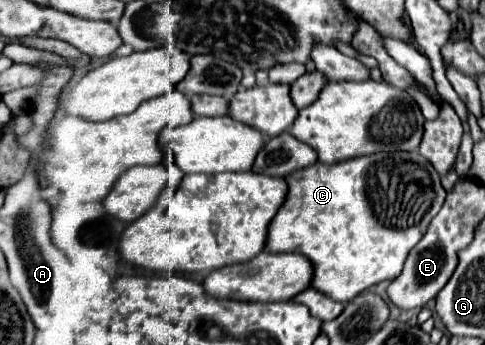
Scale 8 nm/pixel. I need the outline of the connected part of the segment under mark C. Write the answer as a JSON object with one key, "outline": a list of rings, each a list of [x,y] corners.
{"outline":[[[401,152],[395,154],[373,154],[373,156],[363,156],[363,158],[353,158],[347,162],[339,162],[335,166],[323,166],[321,162],[315,162],[311,166],[307,166],[305,170],[295,170],[295,174],[285,176],[287,182],[287,198],[283,202],[283,206],[279,208],[279,212],[275,214],[275,218],[269,224],[269,234],[267,234],[267,244],[265,250],[273,252],[273,254],[283,254],[283,252],[295,252],[295,254],[303,254],[305,258],[309,258],[313,262],[313,280],[311,286],[319,292],[323,292],[325,296],[329,296],[335,302],[349,302],[351,298],[355,298],[359,292],[367,290],[373,284],[379,284],[383,280],[393,280],[399,276],[399,272],[403,270],[403,262],[407,258],[407,254],[411,252],[411,248],[423,238],[429,222],[433,220],[433,216],[441,210],[443,202],[445,202],[445,188],[439,182],[439,174],[435,172],[435,168],[419,154],[419,152],[403,152],[403,162],[401,162]]]}

